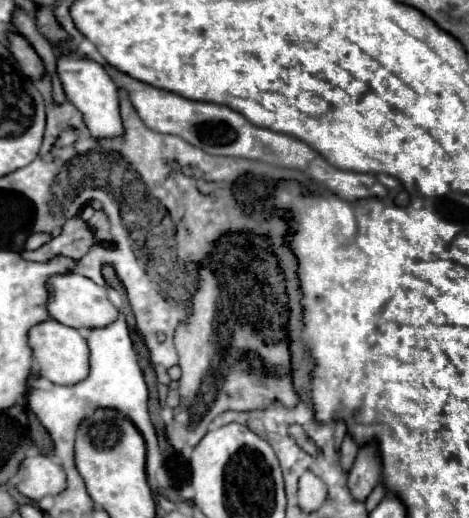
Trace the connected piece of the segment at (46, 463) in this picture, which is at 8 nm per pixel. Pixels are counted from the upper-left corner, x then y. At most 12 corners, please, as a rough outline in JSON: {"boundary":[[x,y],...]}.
{"boundary":[[44,454],[20,466],[16,488],[38,502],[66,490],[66,472]]}

